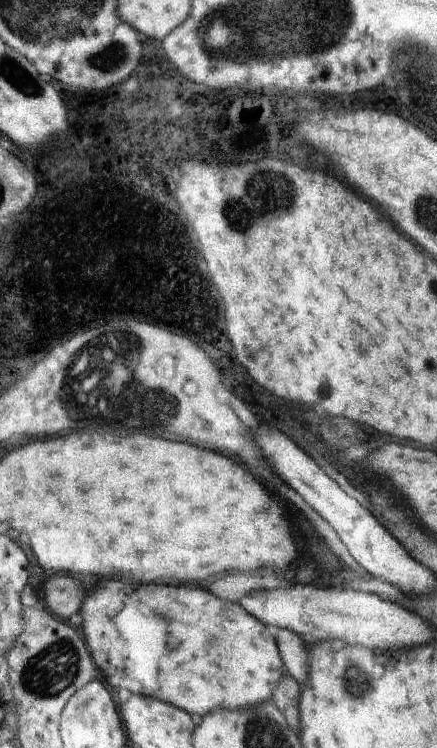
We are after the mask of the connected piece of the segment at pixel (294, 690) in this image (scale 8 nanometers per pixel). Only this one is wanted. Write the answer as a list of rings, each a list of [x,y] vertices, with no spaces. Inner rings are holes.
[[[287,673],[282,675],[274,687],[272,700],[278,704],[286,720],[292,724],[296,732],[300,732],[300,712],[298,712],[298,702],[301,695],[301,685]]]

